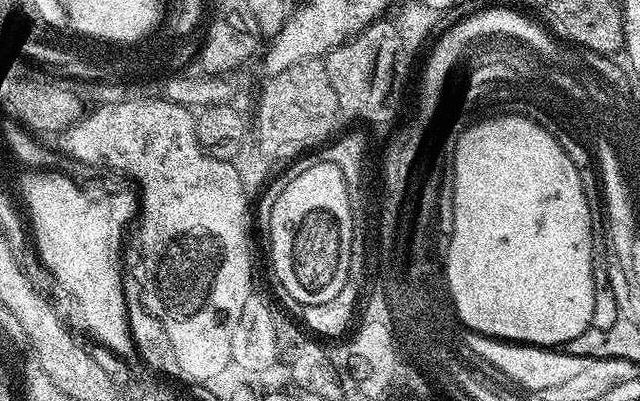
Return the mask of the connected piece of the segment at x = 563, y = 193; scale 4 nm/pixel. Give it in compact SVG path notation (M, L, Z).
M503 116L490 129L480 128L473 139L473 160L475 168L459 166L455 169L455 185L453 195L456 198L455 221L460 228L451 233L449 263L457 276L458 303L463 309L465 327L474 328L489 338L498 338L508 342L520 342L532 346L558 347L560 344L581 336L587 327L592 325L596 288L594 284L594 238L593 223L591 224L591 206L587 203L588 191L583 188L583 176L573 164L573 160L563 151L561 144L545 127L531 117Z

